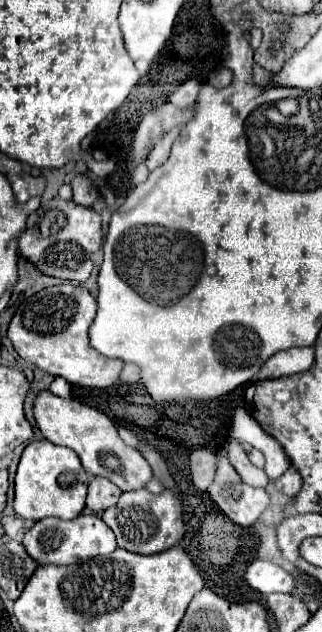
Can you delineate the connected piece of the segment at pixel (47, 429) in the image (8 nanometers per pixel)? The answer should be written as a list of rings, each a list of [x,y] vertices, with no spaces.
[[[43,390],[33,400],[33,414],[35,414],[35,422],[41,430],[41,434],[53,444],[75,450],[77,456],[81,458],[81,464],[87,474],[109,478],[123,492],[143,488],[143,484],[153,476],[151,466],[141,456],[141,452],[135,448],[129,448],[121,440],[115,422],[107,414],[99,412],[97,408],[85,406],[73,398],[55,396],[51,390]]]

